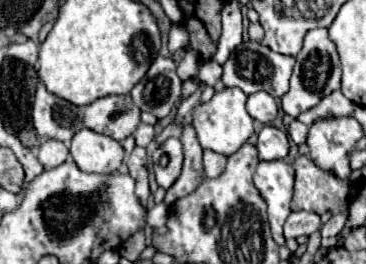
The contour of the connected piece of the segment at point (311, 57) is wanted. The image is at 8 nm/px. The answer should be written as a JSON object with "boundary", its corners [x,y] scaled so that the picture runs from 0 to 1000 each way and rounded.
{"boundary":[[[861,106],[839,121],[822,197],[806,212],[795,333],[768,371],[768,409],[779,432],[811,447],[822,424],[839,424],[844,409],[872,394],[888,364],[926,341],[926,318],[932,318],[932,235],[921,212],[921,182],[893,136],[893,106]]]}

